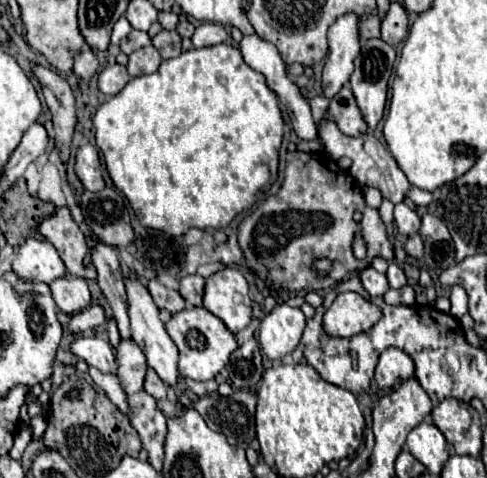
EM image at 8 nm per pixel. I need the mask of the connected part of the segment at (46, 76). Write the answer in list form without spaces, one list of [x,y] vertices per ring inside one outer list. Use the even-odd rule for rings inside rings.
[[[41,64],[33,66],[33,74],[41,84],[41,92],[45,96],[45,102],[49,106],[49,112],[53,116],[53,126],[55,126],[55,144],[61,150],[63,162],[69,158],[69,144],[71,136],[77,124],[75,116],[75,96],[71,92],[71,86],[67,84],[65,78],[61,78],[57,72],[47,70]]]

